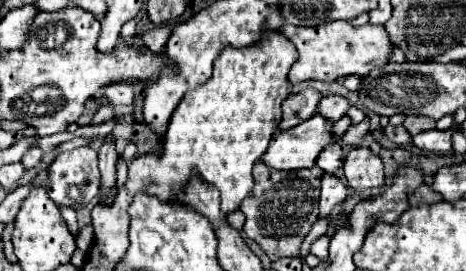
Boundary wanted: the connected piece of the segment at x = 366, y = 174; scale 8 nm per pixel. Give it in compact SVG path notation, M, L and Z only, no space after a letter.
M353 148L343 164L345 178L355 192L377 190L385 184L383 162L369 148Z

